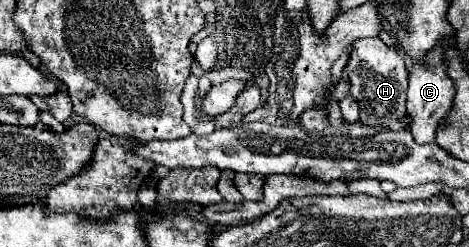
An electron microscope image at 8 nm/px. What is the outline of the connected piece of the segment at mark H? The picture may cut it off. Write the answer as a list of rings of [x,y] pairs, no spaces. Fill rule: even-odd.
[[[378,36],[360,38],[353,44],[348,66],[344,68],[350,80],[350,94],[360,104],[360,120],[364,124],[390,124],[406,112],[406,88],[408,70],[404,58]]]

